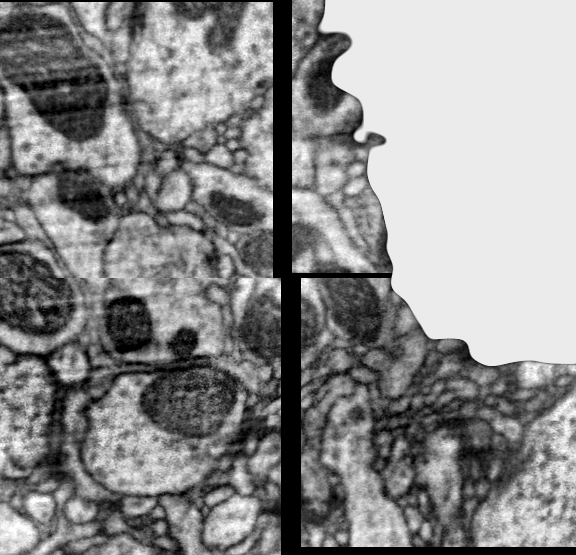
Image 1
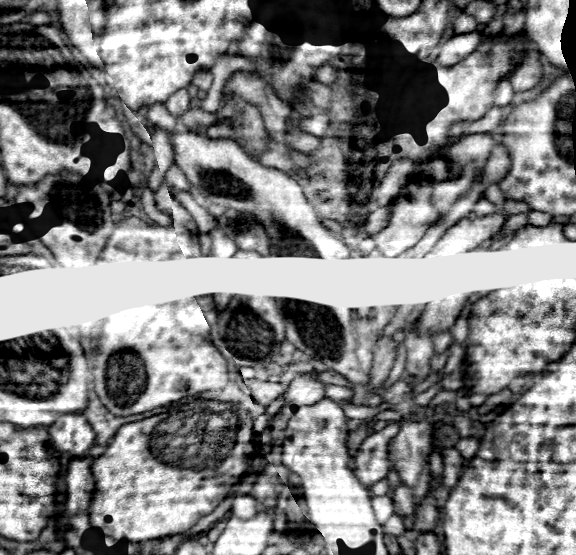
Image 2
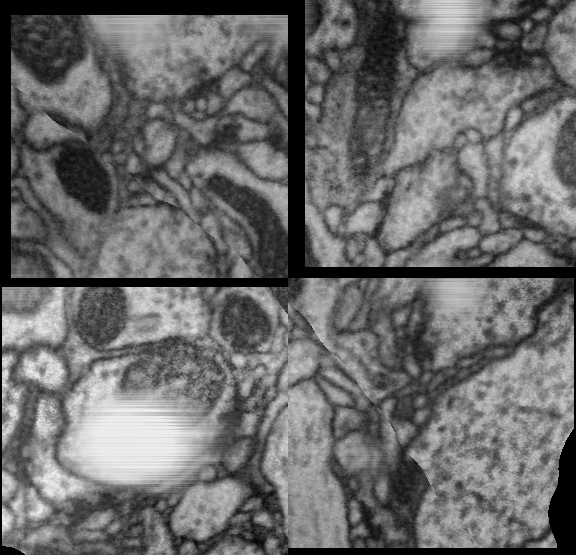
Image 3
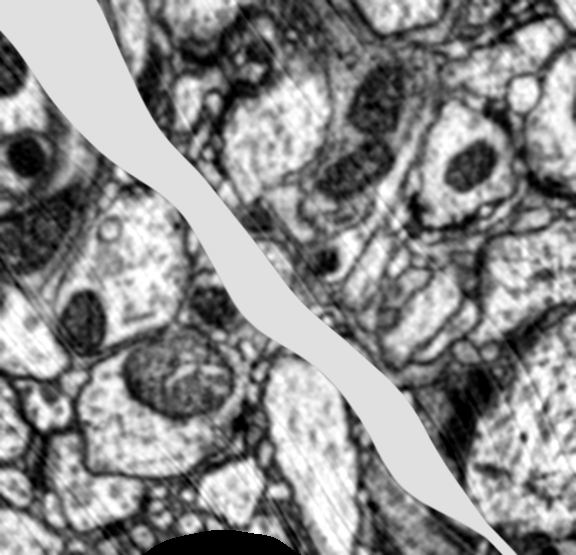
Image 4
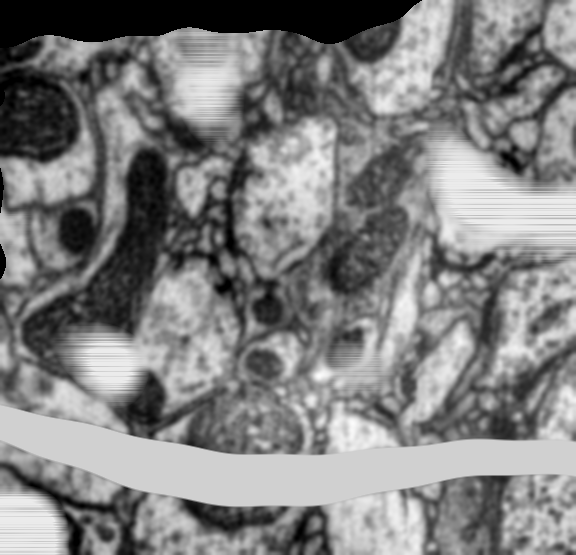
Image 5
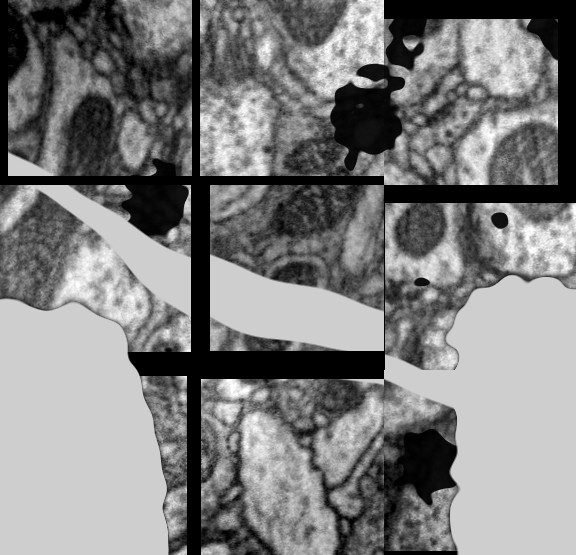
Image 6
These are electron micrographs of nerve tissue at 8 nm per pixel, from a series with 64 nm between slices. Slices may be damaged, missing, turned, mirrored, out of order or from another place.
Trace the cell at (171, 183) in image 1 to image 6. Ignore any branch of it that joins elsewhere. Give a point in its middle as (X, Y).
(135, 137)

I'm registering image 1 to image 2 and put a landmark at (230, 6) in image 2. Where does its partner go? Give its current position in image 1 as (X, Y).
(262, 50)

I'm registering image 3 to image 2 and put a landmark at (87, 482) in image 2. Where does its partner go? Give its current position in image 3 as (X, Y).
(55, 411)

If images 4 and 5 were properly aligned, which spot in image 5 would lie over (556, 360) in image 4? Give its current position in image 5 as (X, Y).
(572, 403)

